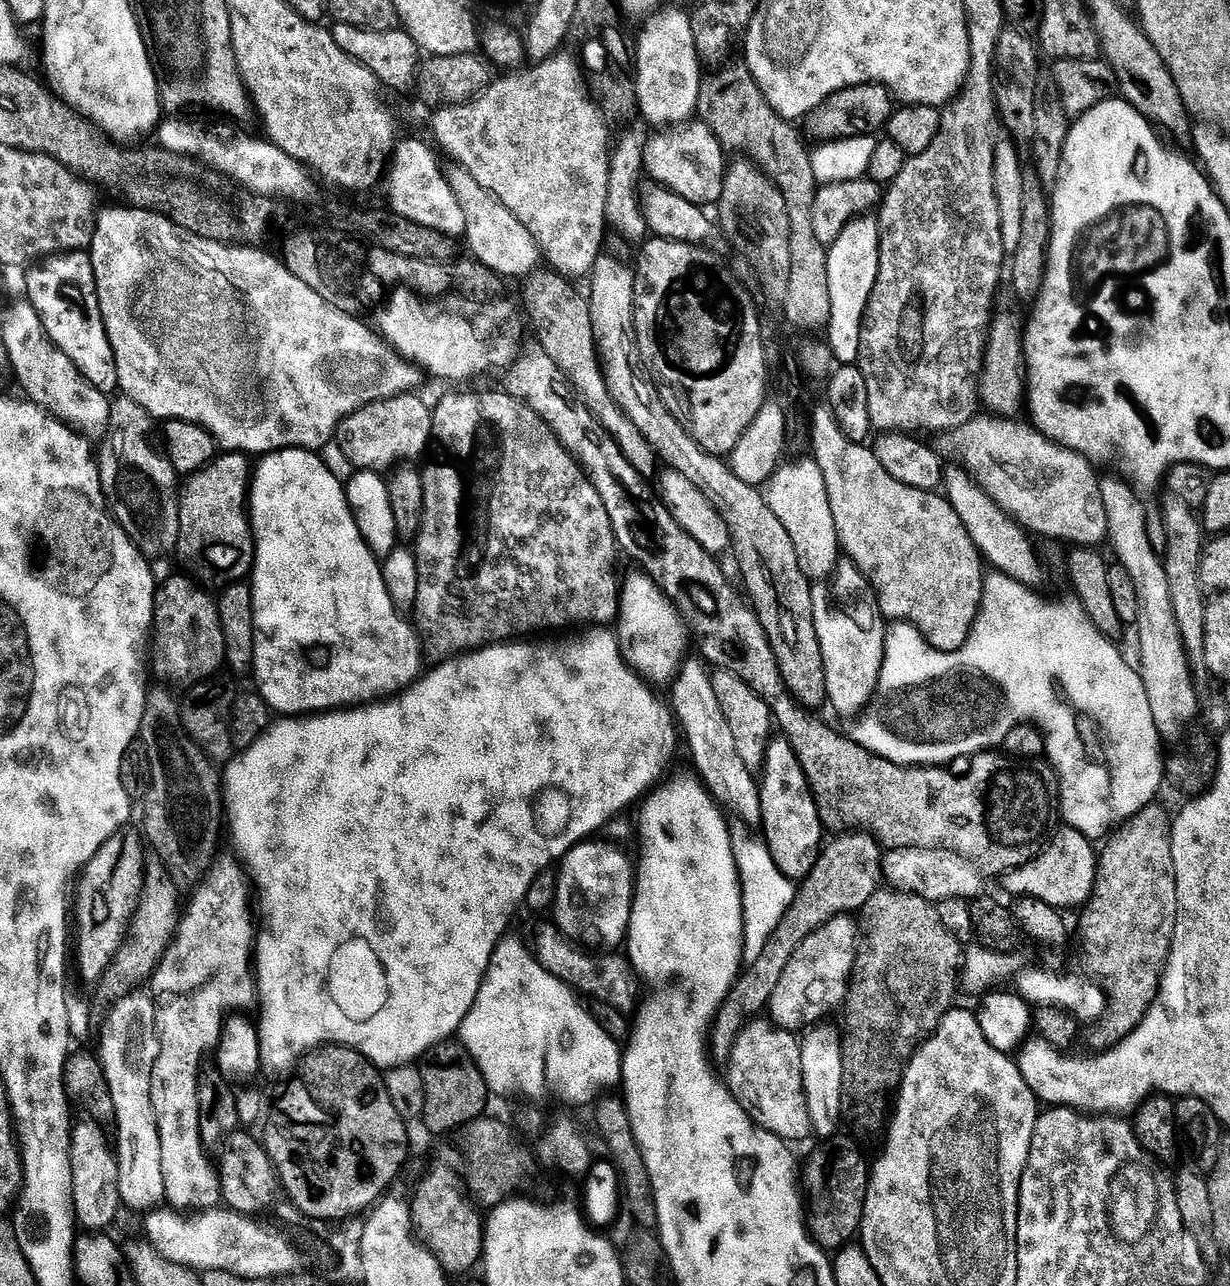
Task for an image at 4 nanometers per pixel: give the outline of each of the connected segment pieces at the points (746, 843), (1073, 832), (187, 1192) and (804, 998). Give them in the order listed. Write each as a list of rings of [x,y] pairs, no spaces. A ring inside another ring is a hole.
[[[750,838],[733,839],[736,868],[740,874],[740,886],[743,894],[743,922],[744,922],[744,959],[753,964],[764,950],[766,942],[776,930],[789,906],[796,896],[797,887],[784,873],[780,872],[774,859],[767,855],[761,841]]]
[[[1066,826],[1062,830],[1062,836],[1050,841],[1048,848],[1050,851],[1028,864],[1034,872],[1031,882],[1024,888],[1025,895],[1036,896],[1061,910],[1067,910],[1070,906],[1078,908],[1086,904],[1092,896],[1099,864],[1095,846],[1093,848],[1078,829]]]
[[[161,1115],[158,1121],[159,1127],[164,1129],[160,1133],[160,1141],[163,1144],[161,1174],[165,1182],[164,1194],[167,1203],[176,1210],[207,1210],[213,1207],[218,1196],[218,1180],[212,1177],[212,1173],[217,1169],[213,1163],[208,1162],[204,1154],[206,1152],[200,1141],[201,1121],[192,1116],[183,1120],[180,1116],[164,1115]],[[183,1124],[188,1128],[180,1128]],[[166,1128],[172,1129],[167,1132]]]
[[[839,915],[816,929],[788,960],[767,1005],[769,1021],[787,1032],[801,1033],[840,1008],[856,960],[856,924],[851,915]],[[826,972],[826,982],[820,977]]]

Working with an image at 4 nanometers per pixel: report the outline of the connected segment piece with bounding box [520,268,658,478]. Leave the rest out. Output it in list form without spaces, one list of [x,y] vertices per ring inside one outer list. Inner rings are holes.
[[[548,268],[532,272],[523,284],[524,290],[522,294],[520,293],[520,302],[523,311],[527,313],[527,323],[531,329],[534,327],[538,342],[547,358],[568,376],[580,394],[581,403],[595,415],[606,433],[613,436],[623,455],[638,473],[645,478],[650,478],[653,473],[654,476],[658,470],[657,456],[640,430],[619,410],[606,392],[606,384],[594,345],[590,303],[587,297],[583,293],[581,295],[569,279]]]

